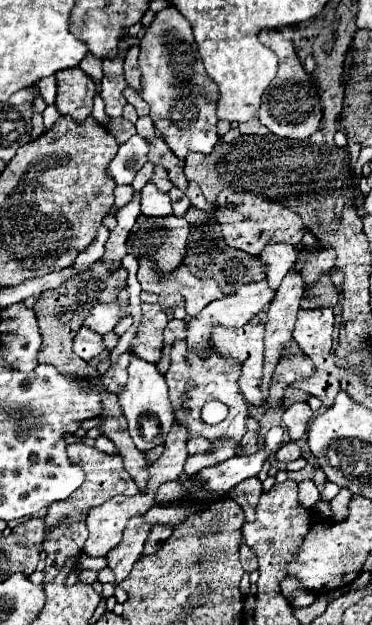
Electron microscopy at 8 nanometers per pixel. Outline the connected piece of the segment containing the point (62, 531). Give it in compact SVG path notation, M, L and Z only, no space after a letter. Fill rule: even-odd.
M71 444L71 446L67 446L67 454L73 464L81 466L87 472L87 478L85 478L83 486L77 488L65 502L57 502L57 504L49 506L49 512L45 516L47 536L43 542L43 550L47 552L47 560L45 560L47 562L47 568L45 568L47 582L59 574L59 570L65 564L65 558L69 558L69 554L81 554L81 546L85 544L85 538L87 538L85 514L93 506L99 506L101 502L107 502L109 498L113 498L117 494L133 496L139 492L137 484L133 482L129 472L123 468L121 456L111 456L111 454L99 452L97 448L91 448L87 444Z

